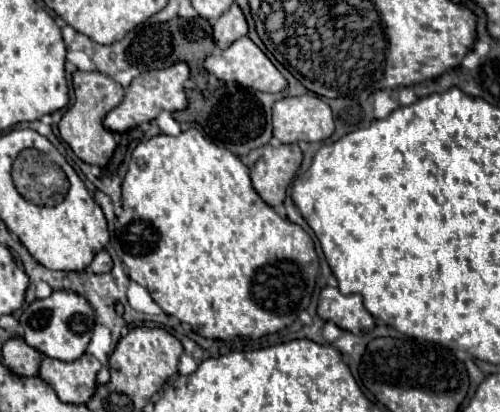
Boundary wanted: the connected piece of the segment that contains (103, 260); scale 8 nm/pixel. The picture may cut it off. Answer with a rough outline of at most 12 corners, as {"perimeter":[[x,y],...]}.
{"perimeter":[[106,249],[96,253],[90,269],[94,273],[108,273],[112,259]]}

